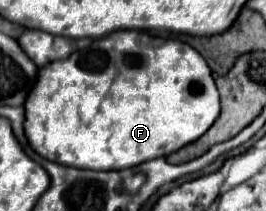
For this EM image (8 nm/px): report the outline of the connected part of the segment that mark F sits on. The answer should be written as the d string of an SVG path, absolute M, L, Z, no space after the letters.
M115 31L111 35L105 35L103 39L93 41L89 49L75 51L67 59L59 59L55 63L47 63L45 67L39 67L39 75L37 75L37 81L31 89L31 95L27 95L27 99L25 99L23 129L25 129L25 137L27 137L29 145L33 147L33 151L45 159L51 159L55 163L63 163L67 167L93 169L93 171L113 171L113 169L135 167L139 163L145 163L145 161L157 159L157 157L167 157L169 153L179 151L181 147L199 139L207 131L207 127L211 127L215 117L219 117L219 91L215 87L209 65L191 45L187 45L179 39L151 35L147 31Z

